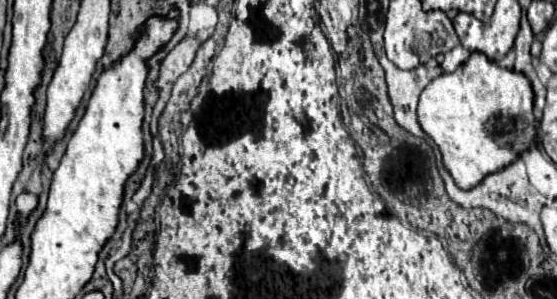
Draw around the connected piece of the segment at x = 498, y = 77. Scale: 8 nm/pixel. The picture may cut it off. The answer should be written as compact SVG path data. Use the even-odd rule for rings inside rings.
M472 51L470 57L454 73L442 73L424 87L418 101L418 123L424 133L438 145L442 163L452 175L454 183L462 191L470 191L480 185L480 181L488 177L488 173L498 173L500 169L504 169L504 165L512 165L524 151L538 143L538 127L532 107L534 89L524 73L500 67L484 53Z

